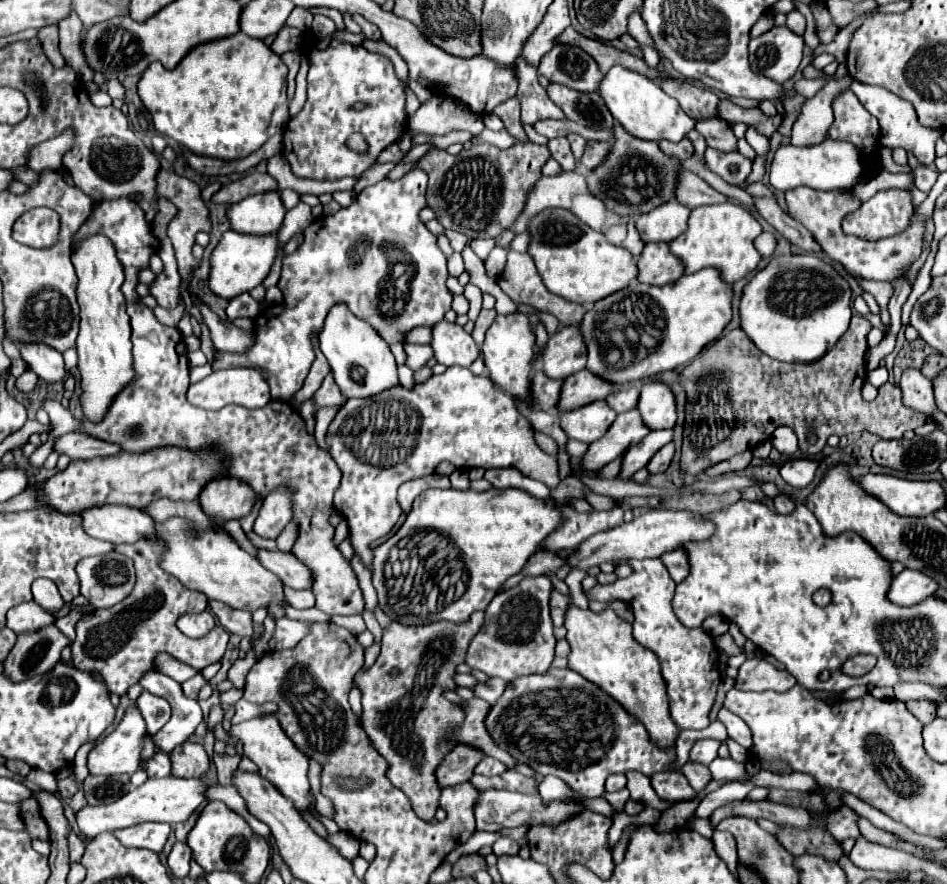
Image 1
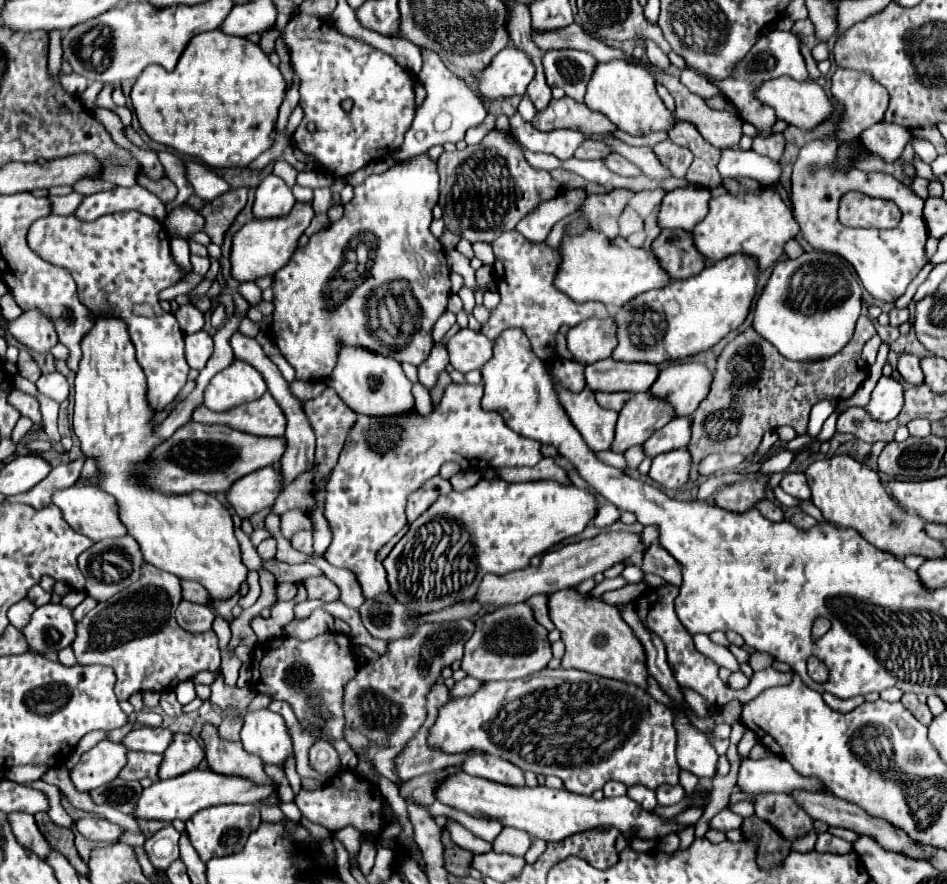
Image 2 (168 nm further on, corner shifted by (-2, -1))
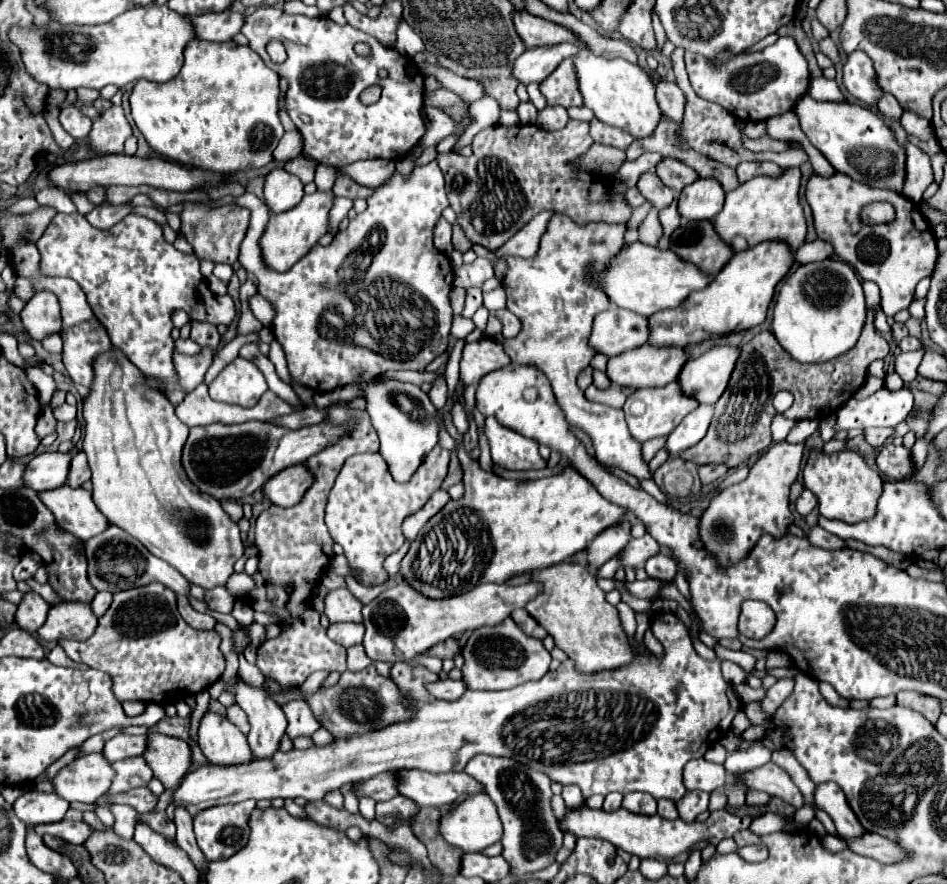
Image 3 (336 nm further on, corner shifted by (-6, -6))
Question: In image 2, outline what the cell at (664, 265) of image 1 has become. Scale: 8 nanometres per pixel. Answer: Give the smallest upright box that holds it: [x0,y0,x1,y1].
[651,228,707,280]

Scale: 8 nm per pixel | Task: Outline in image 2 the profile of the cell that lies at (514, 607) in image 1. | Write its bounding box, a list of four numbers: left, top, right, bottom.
[461,602,553,682]

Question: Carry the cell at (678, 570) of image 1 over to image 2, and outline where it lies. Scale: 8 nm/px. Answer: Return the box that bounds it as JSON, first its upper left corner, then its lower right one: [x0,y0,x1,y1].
[641,542,681,586]

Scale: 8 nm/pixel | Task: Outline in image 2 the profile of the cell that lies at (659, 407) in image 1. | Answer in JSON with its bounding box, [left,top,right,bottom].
[649,362,713,416]

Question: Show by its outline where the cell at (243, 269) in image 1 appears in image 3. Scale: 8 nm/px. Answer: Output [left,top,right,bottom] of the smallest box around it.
[259,191,333,273]

